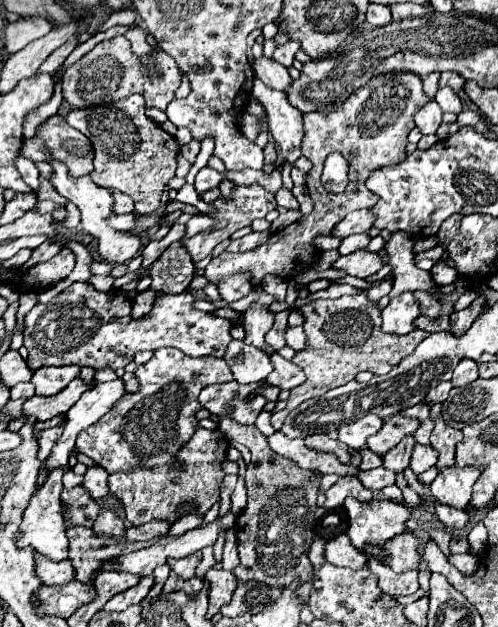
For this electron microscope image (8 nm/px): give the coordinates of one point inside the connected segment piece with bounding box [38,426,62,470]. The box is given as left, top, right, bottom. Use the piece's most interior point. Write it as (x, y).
(48, 438)

